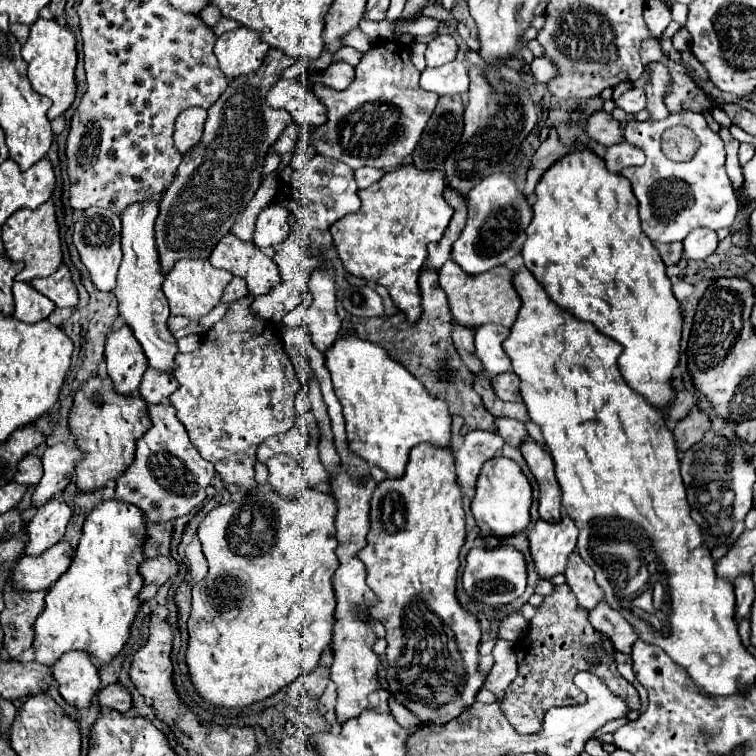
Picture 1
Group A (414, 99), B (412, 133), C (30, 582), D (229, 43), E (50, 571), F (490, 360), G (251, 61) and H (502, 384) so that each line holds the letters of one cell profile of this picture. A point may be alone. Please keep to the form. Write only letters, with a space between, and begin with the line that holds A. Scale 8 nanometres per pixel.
A B
C E
D G
F
H

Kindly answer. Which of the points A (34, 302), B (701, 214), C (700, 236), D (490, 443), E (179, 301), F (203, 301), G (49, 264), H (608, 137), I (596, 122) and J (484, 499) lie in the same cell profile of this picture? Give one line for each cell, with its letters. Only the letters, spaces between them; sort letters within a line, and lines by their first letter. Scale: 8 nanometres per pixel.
A
B
C
D
E F
G
H I
J

